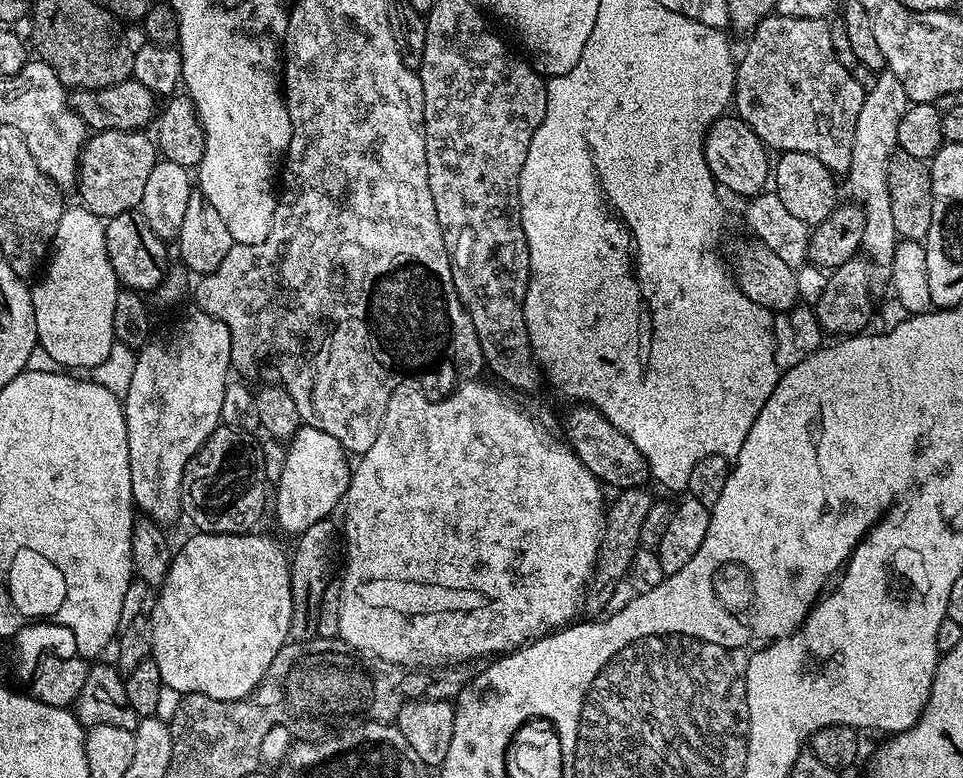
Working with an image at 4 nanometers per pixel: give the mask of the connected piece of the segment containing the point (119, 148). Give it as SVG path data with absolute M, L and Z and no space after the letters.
M147 131L92 132L80 151L79 203L101 218L137 211L142 202L142 193L146 191L146 181L150 179L150 170L154 170L157 159L155 139Z

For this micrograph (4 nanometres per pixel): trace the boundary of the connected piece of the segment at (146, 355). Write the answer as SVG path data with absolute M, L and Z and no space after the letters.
M199 310L174 321L165 332L158 332L135 353L134 374L122 403L130 446L132 503L156 524L169 526L182 516L180 491L190 458L203 446L206 438L221 427L222 394L226 394L226 386L230 383L228 372L232 368L232 339L226 322Z

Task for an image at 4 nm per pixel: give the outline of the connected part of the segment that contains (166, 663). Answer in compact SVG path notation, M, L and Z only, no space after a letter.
M197 531L181 548L175 549L172 565L166 574L163 584L158 589L160 597L155 600L150 608L150 621L152 626L152 651L150 659L158 666L162 673L162 682L166 688L178 690L181 694L193 692L194 694L206 694L206 698L218 698L219 700L243 700L251 694L262 682L266 670L270 670L270 662L274 662L274 654L282 650L282 646L289 643L292 630L292 569L290 556L280 549L276 540L268 536L256 536L257 534L241 534L239 536L219 536L213 532Z

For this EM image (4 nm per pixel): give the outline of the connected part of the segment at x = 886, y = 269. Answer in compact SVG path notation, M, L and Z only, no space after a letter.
M890 71L879 73L874 86L864 93L862 110L858 110L858 126L854 126L846 157L848 188L853 196L851 199L865 214L860 247L871 267L872 282L876 286L887 285L892 278L892 263L898 237L890 207L888 171L890 158L898 151L898 122L902 122L902 114L906 114L909 103L902 82L898 82L898 78L894 78Z

